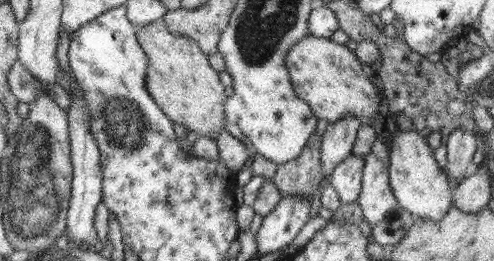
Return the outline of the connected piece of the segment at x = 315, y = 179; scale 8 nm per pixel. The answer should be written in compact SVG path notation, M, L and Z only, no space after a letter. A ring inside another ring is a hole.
M313 133L299 157L278 164L271 180L282 194L301 196L305 201L312 200L312 195L324 178L320 160L321 146L322 135Z

